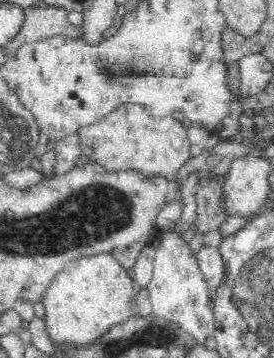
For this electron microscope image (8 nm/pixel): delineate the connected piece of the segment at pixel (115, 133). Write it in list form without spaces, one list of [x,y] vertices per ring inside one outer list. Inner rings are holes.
[[[125,107],[108,113],[94,125],[81,128],[82,153],[89,161],[115,172],[117,170],[133,170],[145,178],[165,178],[171,180],[181,165],[191,156],[187,142],[186,126],[171,117],[165,119],[149,119],[147,115],[141,119],[135,111],[125,111]]]

